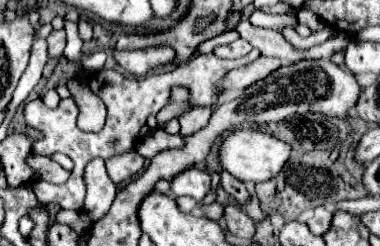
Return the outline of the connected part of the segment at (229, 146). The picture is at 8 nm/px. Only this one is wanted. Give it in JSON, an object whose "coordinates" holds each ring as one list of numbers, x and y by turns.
{"coordinates":[[236,130,224,138,224,142,220,144,220,150,218,150,222,170,230,172,232,176,236,176,236,180,242,180,242,182,270,180,276,172,280,172,280,168,284,166,288,156,290,156,288,144,284,144,282,140,278,140,266,132,260,132,260,130]]}

